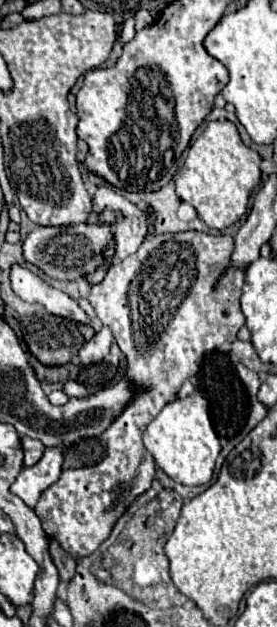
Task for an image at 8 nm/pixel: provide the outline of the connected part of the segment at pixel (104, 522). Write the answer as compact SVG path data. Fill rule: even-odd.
M199 231L149 235L137 253L113 265L105 279L91 287L91 307L101 323L113 331L119 349L127 357L125 379L133 385L133 397L121 415L100 436L107 445L107 455L101 463L83 469L65 469L59 481L51 485L35 505L35 513L41 517L47 537L55 539L73 559L89 557L93 551L97 551L99 545L111 535L115 523L119 517L123 517L127 507L151 487L155 479L155 459L141 441L145 425L177 397L185 379L197 375L199 361L205 351L237 341L237 331L245 325L245 315L239 307L245 269L231 265L233 245L233 235L209 235Z

